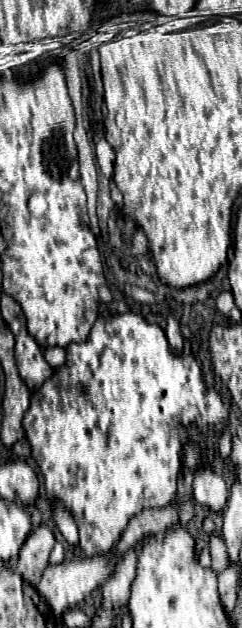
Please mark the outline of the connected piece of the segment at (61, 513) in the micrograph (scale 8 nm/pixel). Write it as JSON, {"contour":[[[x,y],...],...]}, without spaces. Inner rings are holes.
{"contour":[[[55,504],[55,506],[53,506],[53,518],[55,518],[55,522],[57,522],[57,528],[59,528],[61,534],[65,536],[65,540],[67,540],[69,544],[77,544],[77,542],[79,542],[79,530],[77,530],[77,524],[75,524],[73,516],[71,516],[65,508],[61,508],[59,504]]]}

